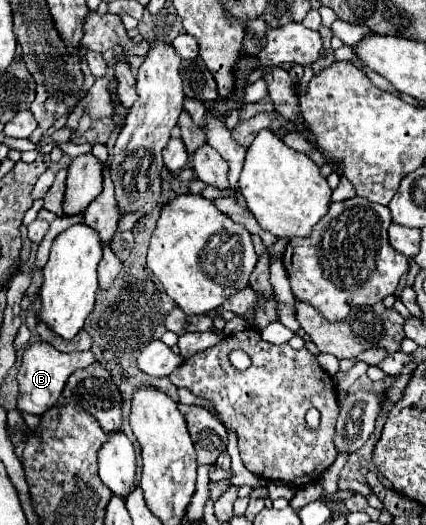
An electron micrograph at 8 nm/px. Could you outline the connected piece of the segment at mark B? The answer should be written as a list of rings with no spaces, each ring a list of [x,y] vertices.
[[[34,342],[30,344],[24,354],[22,354],[22,366],[18,372],[18,384],[20,384],[20,394],[18,394],[18,410],[28,412],[28,414],[44,414],[52,406],[56,406],[58,396],[62,394],[62,388],[66,384],[66,378],[78,370],[86,368],[94,362],[94,354],[88,352],[60,352],[48,342]]]

